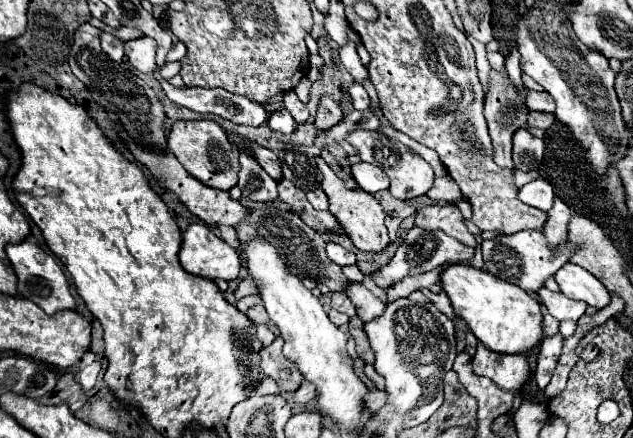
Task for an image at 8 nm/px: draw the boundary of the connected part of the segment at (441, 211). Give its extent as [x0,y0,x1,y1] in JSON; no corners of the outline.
[416,204,476,248]

